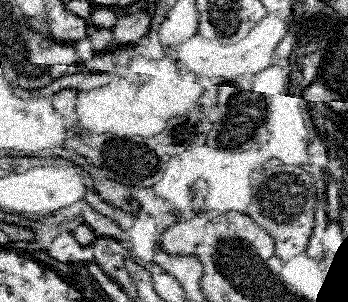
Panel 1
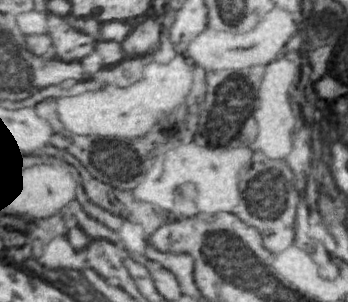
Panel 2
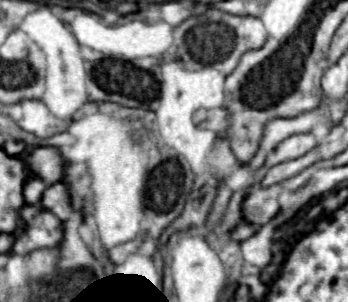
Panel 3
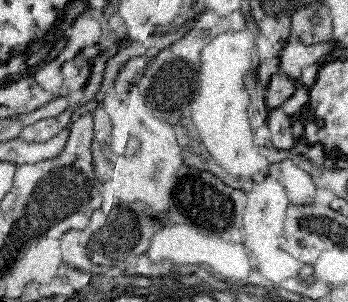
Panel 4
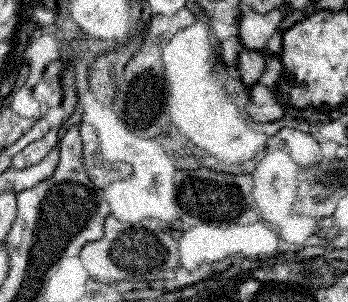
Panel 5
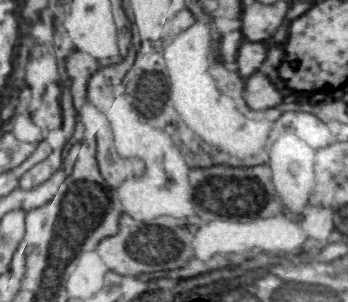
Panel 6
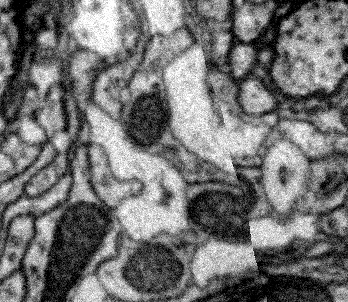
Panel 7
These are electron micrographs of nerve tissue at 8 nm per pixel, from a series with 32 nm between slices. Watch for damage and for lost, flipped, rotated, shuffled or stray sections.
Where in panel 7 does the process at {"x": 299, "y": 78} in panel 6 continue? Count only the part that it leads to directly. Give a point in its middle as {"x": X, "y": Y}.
{"x": 317, "y": 43}

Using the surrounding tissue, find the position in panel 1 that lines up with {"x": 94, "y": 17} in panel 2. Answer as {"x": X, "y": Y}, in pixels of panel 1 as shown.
{"x": 86, "y": 2}

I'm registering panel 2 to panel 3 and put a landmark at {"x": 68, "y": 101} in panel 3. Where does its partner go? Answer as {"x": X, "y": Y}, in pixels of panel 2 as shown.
{"x": 206, "y": 53}

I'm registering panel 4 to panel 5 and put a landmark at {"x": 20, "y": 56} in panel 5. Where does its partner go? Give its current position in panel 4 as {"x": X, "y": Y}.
{"x": 61, "y": 30}

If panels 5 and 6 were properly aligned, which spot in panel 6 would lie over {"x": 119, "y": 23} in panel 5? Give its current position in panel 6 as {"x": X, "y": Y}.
{"x": 112, "y": 46}

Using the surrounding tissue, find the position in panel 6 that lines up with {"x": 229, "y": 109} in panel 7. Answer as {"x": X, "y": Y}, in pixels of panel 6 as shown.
{"x": 233, "y": 107}

